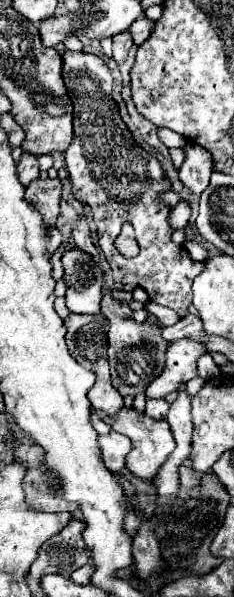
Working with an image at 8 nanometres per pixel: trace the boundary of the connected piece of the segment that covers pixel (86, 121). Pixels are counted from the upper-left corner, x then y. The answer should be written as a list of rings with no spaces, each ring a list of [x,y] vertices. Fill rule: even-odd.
[[[64,51],[62,61],[62,75],[74,103],[74,141],[64,153],[72,193],[92,209],[92,219],[98,227],[98,245],[114,271],[114,281],[146,289],[150,301],[170,307],[184,317],[192,303],[192,281],[202,273],[204,263],[192,261],[184,247],[170,241],[170,207],[158,199],[158,193],[170,189],[170,183],[158,159],[134,143],[132,133],[120,119],[118,105],[110,97],[112,75],[106,61],[86,51]],[[124,221],[130,221],[136,229],[140,253],[134,259],[126,259],[114,249],[114,239],[120,235]]]

